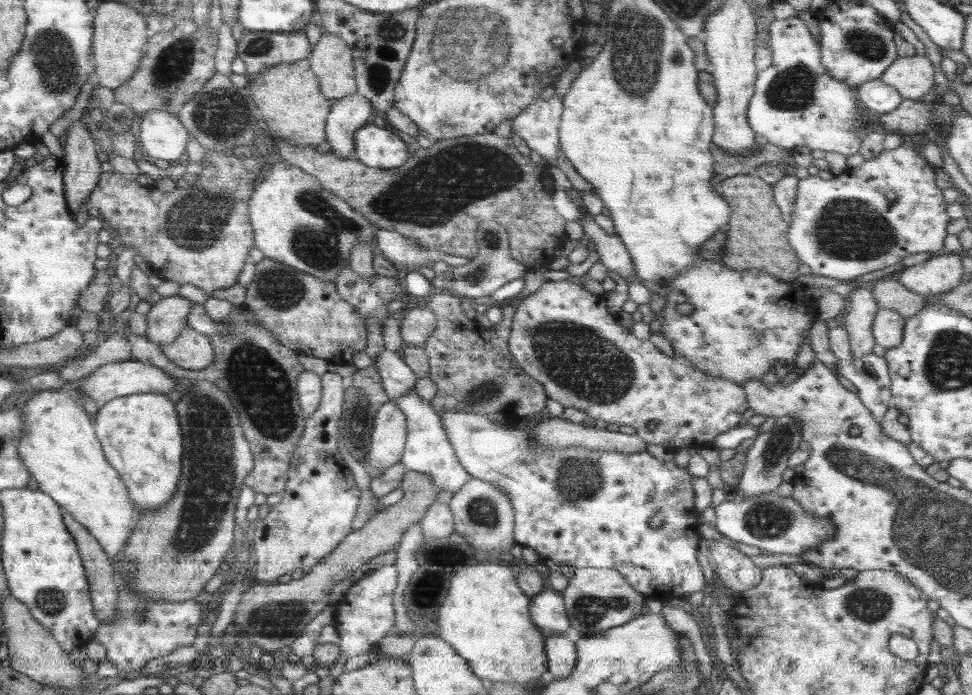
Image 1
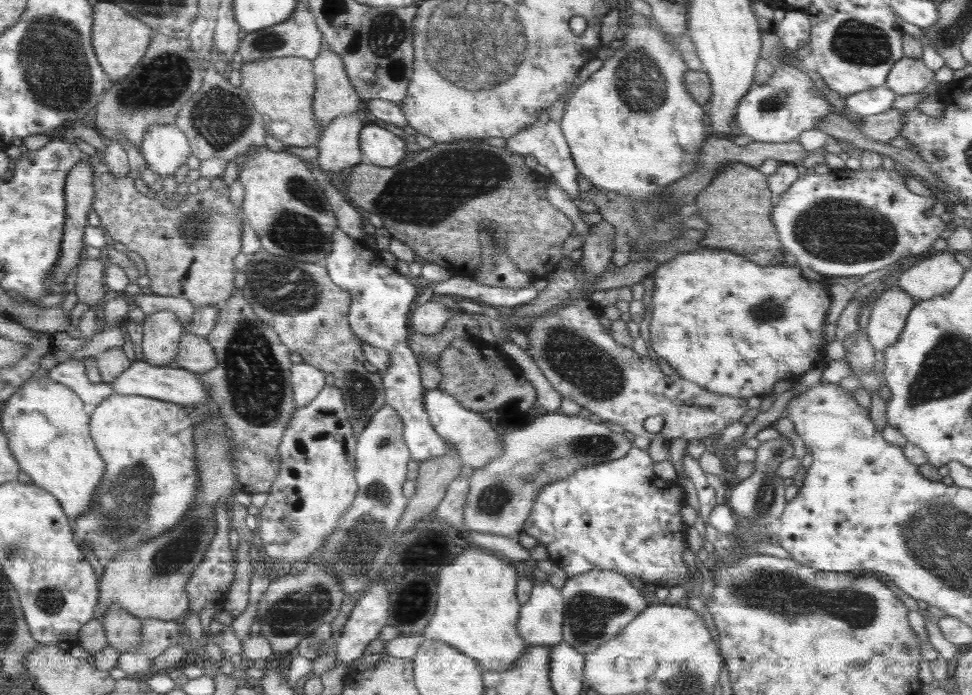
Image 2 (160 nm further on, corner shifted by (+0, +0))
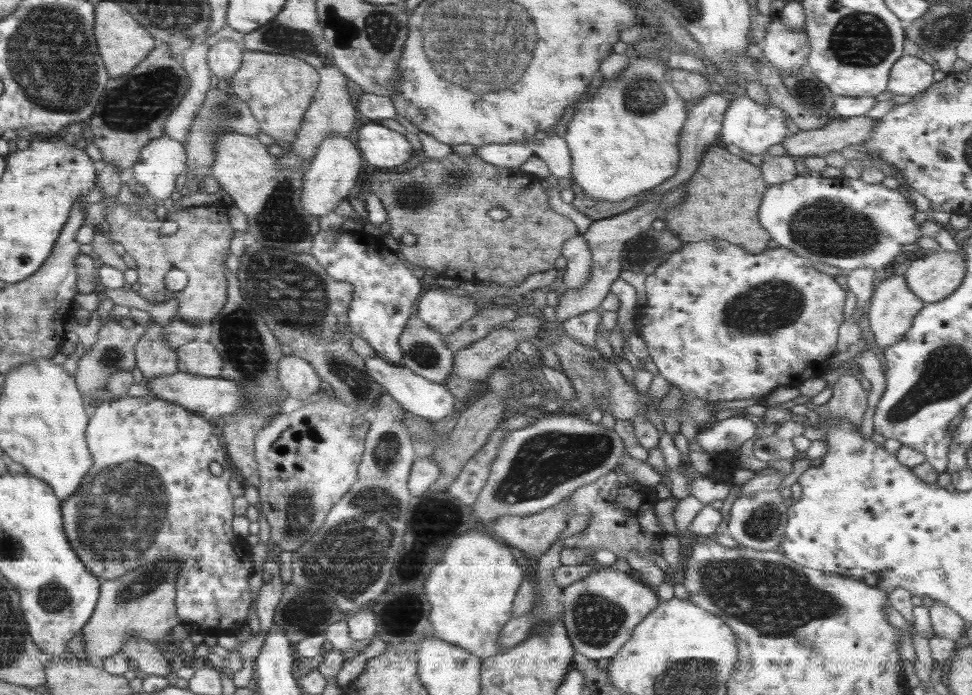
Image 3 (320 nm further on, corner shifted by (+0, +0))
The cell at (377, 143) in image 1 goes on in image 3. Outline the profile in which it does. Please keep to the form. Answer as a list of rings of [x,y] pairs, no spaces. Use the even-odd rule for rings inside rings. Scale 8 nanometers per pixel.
[[[363,121],[358,129],[358,144],[364,161],[377,170],[395,170],[412,156],[412,146],[404,135],[377,121]]]

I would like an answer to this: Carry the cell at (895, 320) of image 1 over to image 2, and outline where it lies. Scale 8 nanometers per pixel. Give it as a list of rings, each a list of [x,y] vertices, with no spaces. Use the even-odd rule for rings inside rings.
[[[892,286],[878,294],[872,305],[867,337],[875,350],[883,351],[900,338],[915,304],[912,296],[905,290]]]

